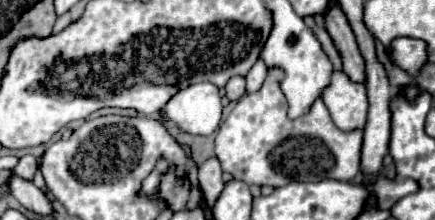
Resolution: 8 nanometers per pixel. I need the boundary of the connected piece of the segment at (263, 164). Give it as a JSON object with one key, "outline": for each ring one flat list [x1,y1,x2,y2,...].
{"outline":[[268,69,268,77,258,93,246,93,232,113,222,121,216,131,216,155,222,163,222,171,234,175,234,179,244,181,248,185,288,185,290,181,324,181,324,179,338,179,338,181,352,181,360,173,360,147,362,147,362,131,340,131,326,109,326,105,318,99,310,113,290,121,286,117,286,99,280,91,278,81,282,79,280,69]]}

